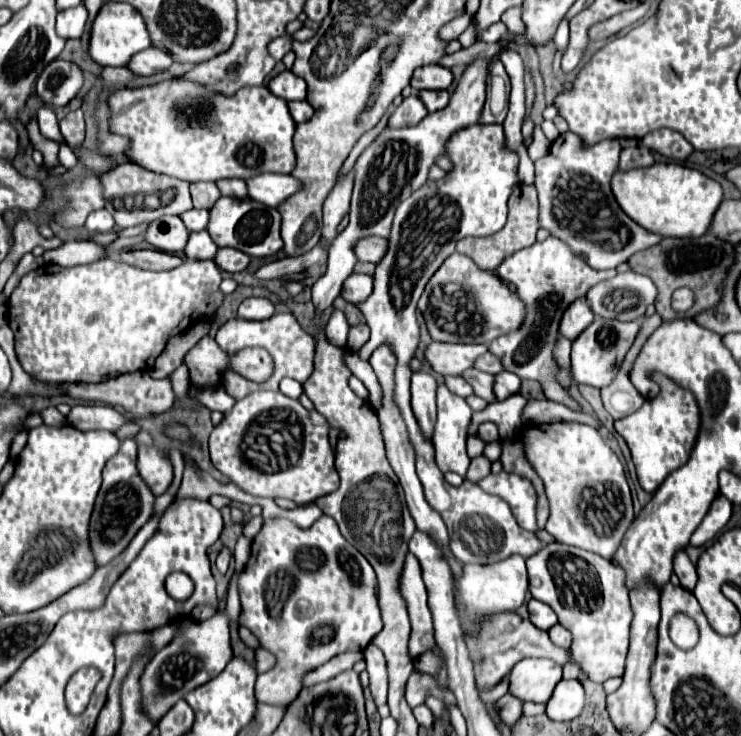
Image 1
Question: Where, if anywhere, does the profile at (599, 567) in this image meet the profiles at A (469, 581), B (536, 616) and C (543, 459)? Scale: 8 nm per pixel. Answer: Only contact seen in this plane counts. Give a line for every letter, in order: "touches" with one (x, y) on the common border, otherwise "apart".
A: touches (527, 574)
B: touches (549, 606)
C: touches (582, 549)

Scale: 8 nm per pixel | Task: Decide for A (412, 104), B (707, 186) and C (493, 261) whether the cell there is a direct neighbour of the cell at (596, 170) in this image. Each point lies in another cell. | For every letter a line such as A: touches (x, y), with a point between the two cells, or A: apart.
A: apart
B: touches (626, 213)
C: touches (538, 206)

